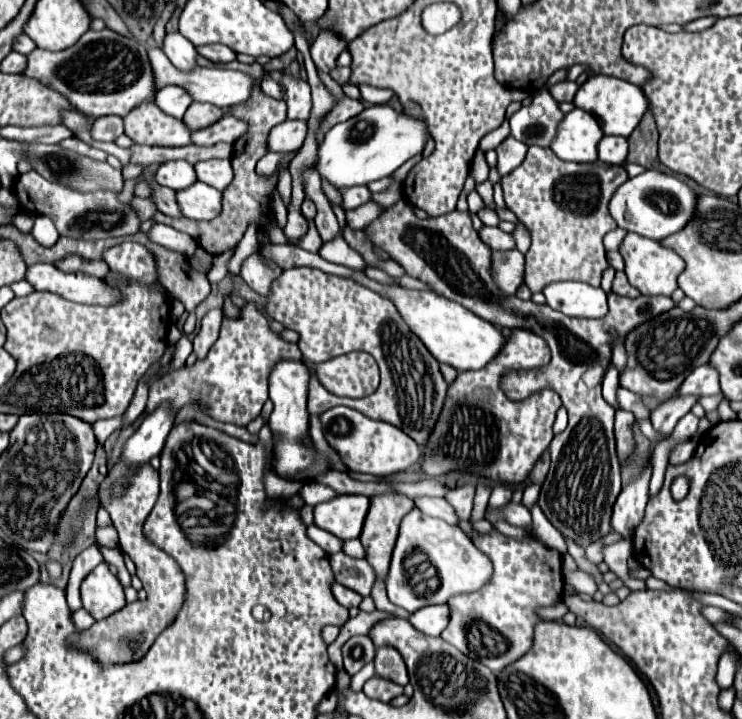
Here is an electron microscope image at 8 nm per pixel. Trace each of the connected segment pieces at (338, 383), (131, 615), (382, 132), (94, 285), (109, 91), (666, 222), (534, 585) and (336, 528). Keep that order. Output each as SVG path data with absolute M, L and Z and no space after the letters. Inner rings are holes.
M353 351L321 365L311 365L313 373L329 393L339 397L365 397L379 385L379 367L369 353Z
M117 463L113 467L113 473L109 473L107 479L101 483L101 499L113 519L117 533L119 533L121 549L133 559L133 563L137 567L137 577L141 579L143 589L147 591L147 599L143 603L125 605L125 611L121 611L121 619L113 619L113 615L105 617L101 621L93 623L87 631L81 631L77 637L73 637L73 641L77 641L77 649L85 649L85 653L93 653L93 657L97 657L101 661L101 665L139 661L149 651L155 637L167 625L173 623L173 619L177 617L177 613L185 601L183 571L173 561L173 557L169 557L167 553L163 553L161 549L157 549L143 537L143 523L145 523L147 515L151 513L151 509L157 501L157 495L159 495L159 473L151 465L143 465L129 479L127 493L121 499L109 499L109 493L107 493L109 479L113 479L115 473L123 473L123 469L125 467L121 463Z
M371 105L365 107L357 117L329 129L317 149L317 171L337 189L367 185L371 181L389 177L405 161L423 153L427 139L429 129L423 119L397 113L389 105Z
M49 263L31 265L25 279L37 291L57 293L75 303L115 305L121 301L121 293L117 293L113 287L107 287L103 279L89 277L89 273L61 273L55 265Z
M111 29L87 31L75 45L63 51L33 49L27 55L25 77L33 77L45 87L65 95L65 99L81 113L91 117L119 115L125 117L141 101L153 101L155 85L147 59L147 49L131 37L113 33Z
M649 169L637 177L627 179L623 185L617 187L609 201L609 213L621 229L659 241L677 233L689 223L695 213L695 203L697 195L683 181L673 175Z
M493 529L487 535L473 531L471 541L477 545L477 549L481 549L491 559L493 577L479 591L461 593L447 601L449 625L443 629L441 637L445 637L445 641L449 641L457 649L461 649L461 653L481 661L485 667L489 667L491 671L497 673L531 649L533 627L541 621L541 619L537 619L535 609L555 605L561 601L561 591L563 591L561 553L557 549L547 547L535 535L515 539L515 537L505 537L497 529ZM475 621L483 621L491 629L495 629L499 635L503 635L509 645L507 651L503 651L499 655L487 655L487 657L481 657L479 653L475 653L469 647L469 639L467 639L467 627Z
M337 495L325 503L315 505L313 519L319 529L333 533L347 541L361 535L361 527L369 509L369 499L361 495Z

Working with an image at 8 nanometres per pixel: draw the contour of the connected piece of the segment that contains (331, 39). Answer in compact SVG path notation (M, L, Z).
M319 33L315 43L311 45L311 57L317 65L317 69L321 69L323 73L329 73L335 67L335 59L339 57L339 53L347 47L345 41L341 41L341 37L337 37L337 33Z

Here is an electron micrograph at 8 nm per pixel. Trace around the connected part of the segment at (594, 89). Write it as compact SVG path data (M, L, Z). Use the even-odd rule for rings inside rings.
M589 75L589 79L577 89L573 105L591 113L599 121L603 135L621 135L621 137L629 137L631 131L641 121L643 113L649 109L647 99L637 85L609 75Z

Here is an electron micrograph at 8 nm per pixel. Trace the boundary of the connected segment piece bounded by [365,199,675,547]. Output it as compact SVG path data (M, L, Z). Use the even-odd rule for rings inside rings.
M401 199L393 207L385 209L385 213L381 213L365 233L375 245L385 249L399 265L403 265L407 275L427 283L435 293L457 301L485 321L507 329L529 329L549 343L553 353L549 365L503 375L501 391L513 401L527 399L543 389L559 393L569 413L569 425L563 433L555 435L549 445L551 469L541 485L537 503L565 539L587 547L589 543L605 537L611 531L611 509L621 491L621 475L613 437L615 409L603 399L601 383L611 365L611 351L617 337L625 339L637 325L673 309L673 299L661 295L639 295L629 299L609 293L609 313L603 319L577 319L567 317L549 305L521 301L515 295L503 297L491 279L491 249L481 243L471 225L469 211L453 211L435 219L417 219L411 205Z

